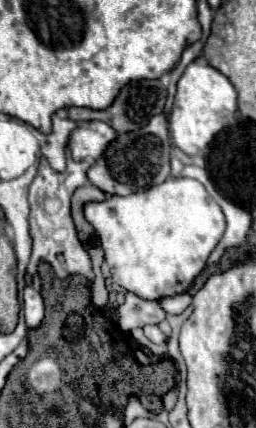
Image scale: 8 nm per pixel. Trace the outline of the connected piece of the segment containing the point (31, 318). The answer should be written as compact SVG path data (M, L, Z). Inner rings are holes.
M32 287L24 289L24 319L26 319L26 327L28 329L36 329L42 323L42 319L44 319L42 297Z

